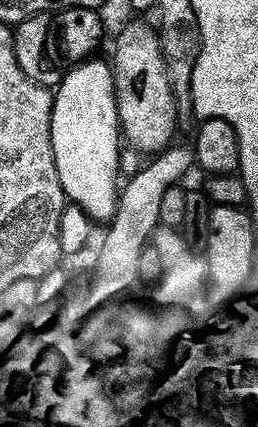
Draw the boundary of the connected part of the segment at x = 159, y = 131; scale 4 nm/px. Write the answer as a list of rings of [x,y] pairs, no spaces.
[[[139,20],[130,21],[126,24],[120,35],[114,38],[116,47],[112,50],[110,65],[113,76],[113,84],[116,88],[117,116],[119,127],[123,137],[136,150],[141,150],[147,156],[155,155],[163,151],[173,141],[172,133],[177,133],[176,124],[176,101],[170,92],[170,80],[166,80],[166,64],[160,47],[160,35],[155,29],[152,30],[144,22]]]

